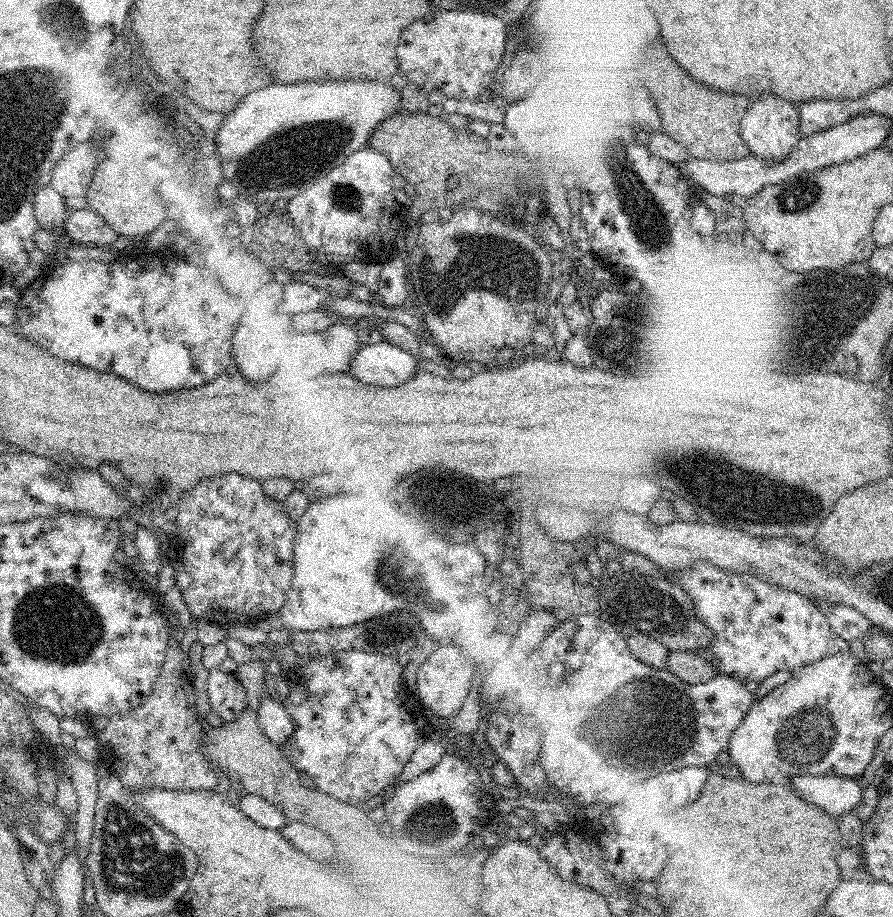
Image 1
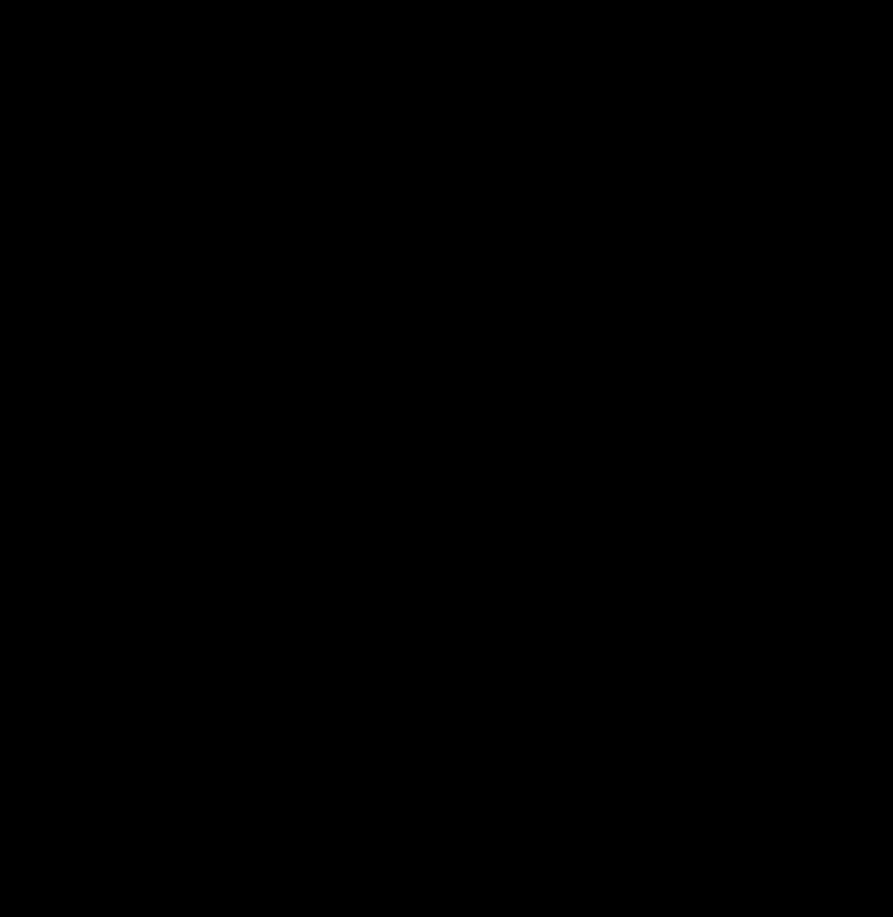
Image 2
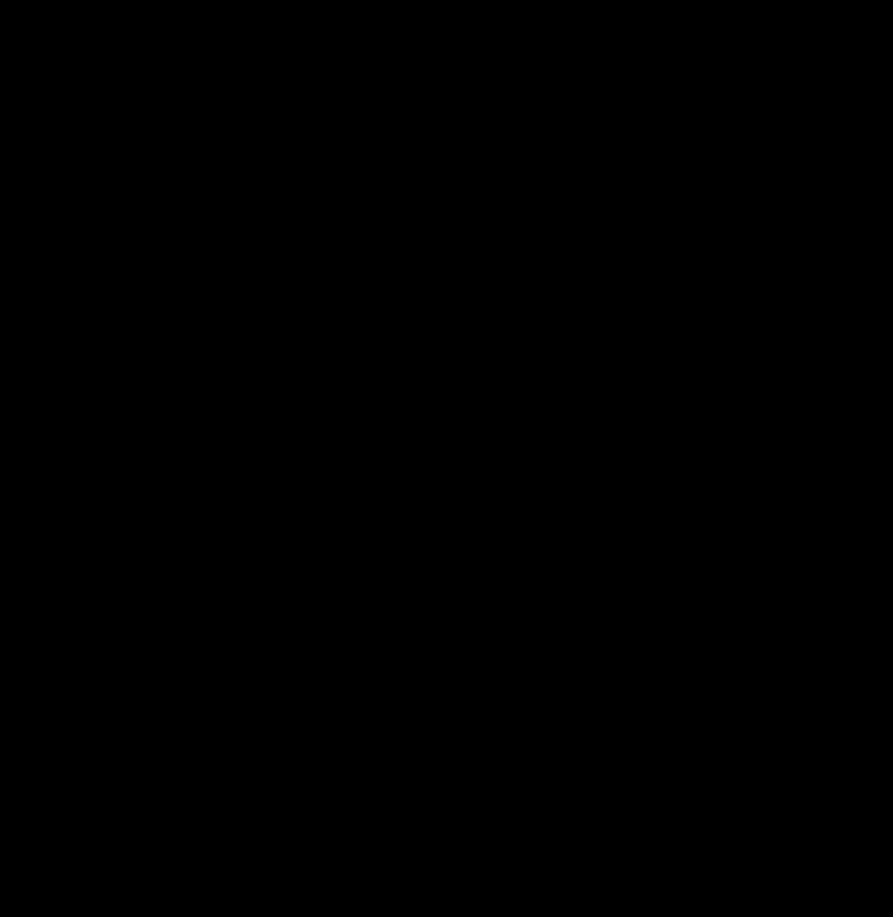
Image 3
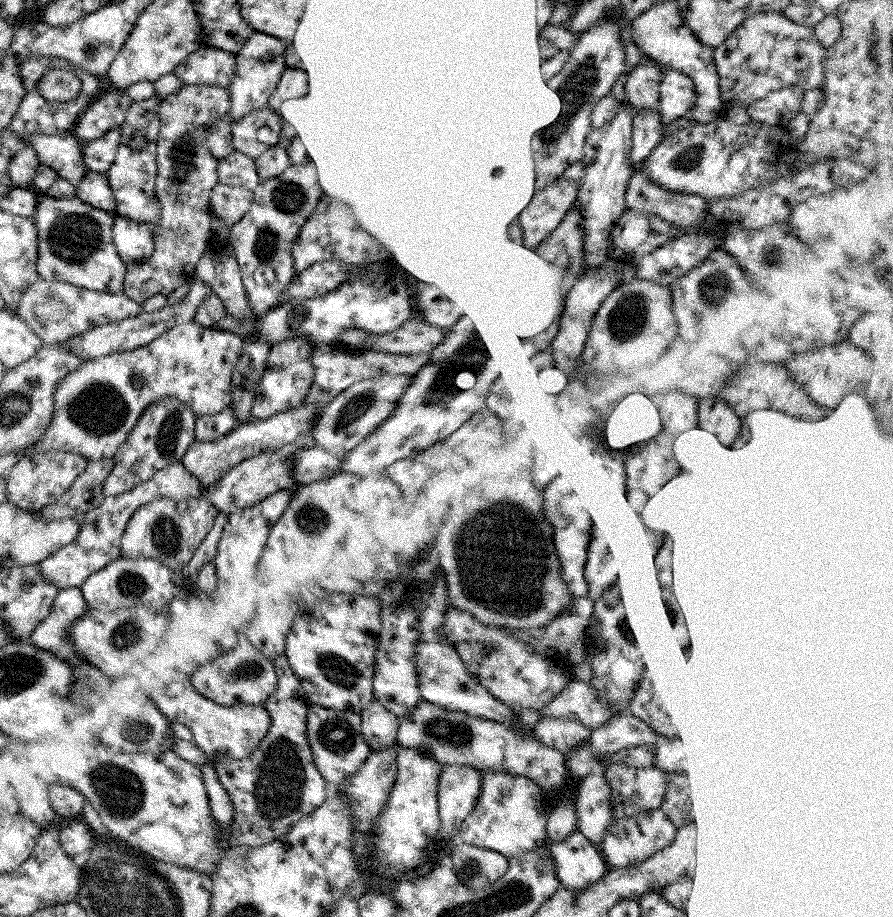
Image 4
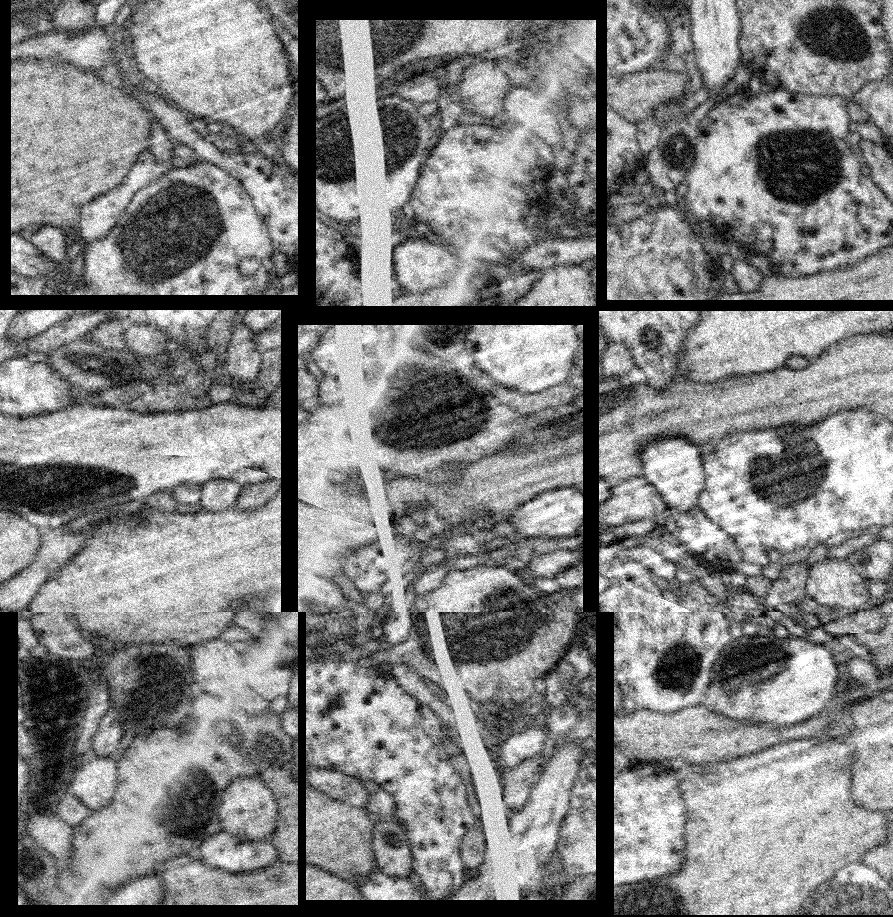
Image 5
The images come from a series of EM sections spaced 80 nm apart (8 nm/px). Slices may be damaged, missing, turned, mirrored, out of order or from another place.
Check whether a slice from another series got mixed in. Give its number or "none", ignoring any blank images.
4

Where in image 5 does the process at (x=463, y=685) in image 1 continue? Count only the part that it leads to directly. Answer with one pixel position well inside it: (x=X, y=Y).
(x=421, y=265)

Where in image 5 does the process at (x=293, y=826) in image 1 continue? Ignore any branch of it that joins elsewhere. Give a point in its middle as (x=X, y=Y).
(x=485, y=84)

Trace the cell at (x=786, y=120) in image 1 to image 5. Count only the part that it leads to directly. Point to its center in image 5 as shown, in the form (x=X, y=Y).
(x=249, y=813)

